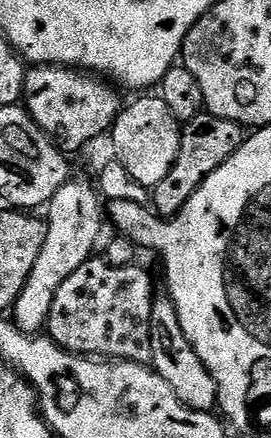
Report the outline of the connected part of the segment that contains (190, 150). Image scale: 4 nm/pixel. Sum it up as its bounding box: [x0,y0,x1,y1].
[152,111,246,219]

